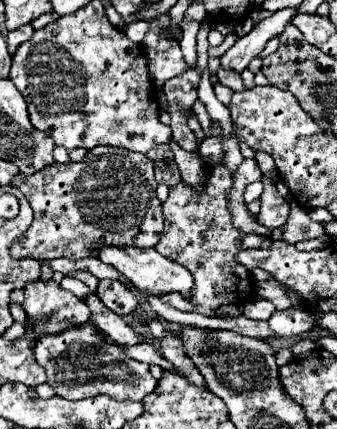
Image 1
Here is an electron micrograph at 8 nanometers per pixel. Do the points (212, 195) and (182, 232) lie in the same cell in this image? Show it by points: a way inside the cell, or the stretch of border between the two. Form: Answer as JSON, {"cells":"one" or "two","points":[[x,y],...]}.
{"cells":"one","points":[[189,212]]}

